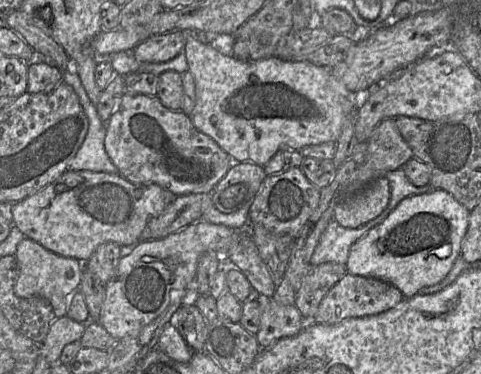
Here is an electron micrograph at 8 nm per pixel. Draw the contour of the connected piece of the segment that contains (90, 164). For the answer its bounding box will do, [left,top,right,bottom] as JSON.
[62,69,118,174]

